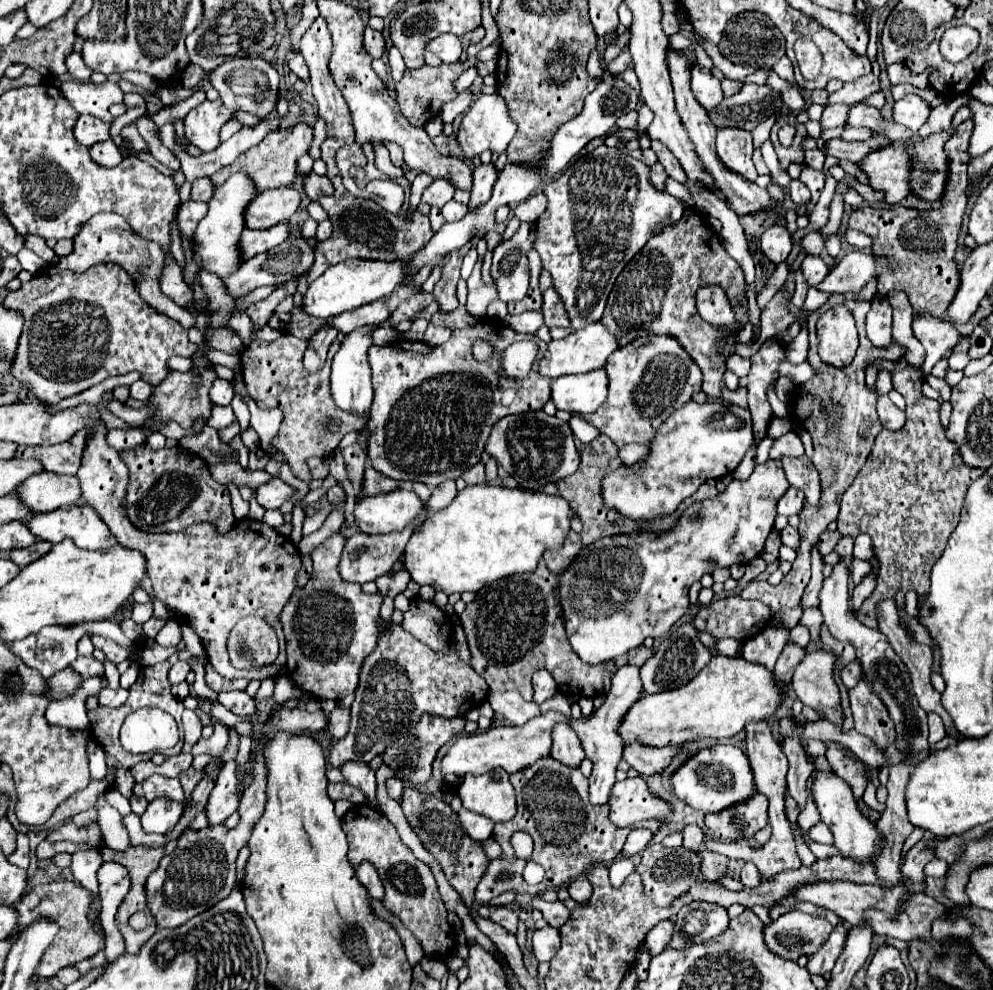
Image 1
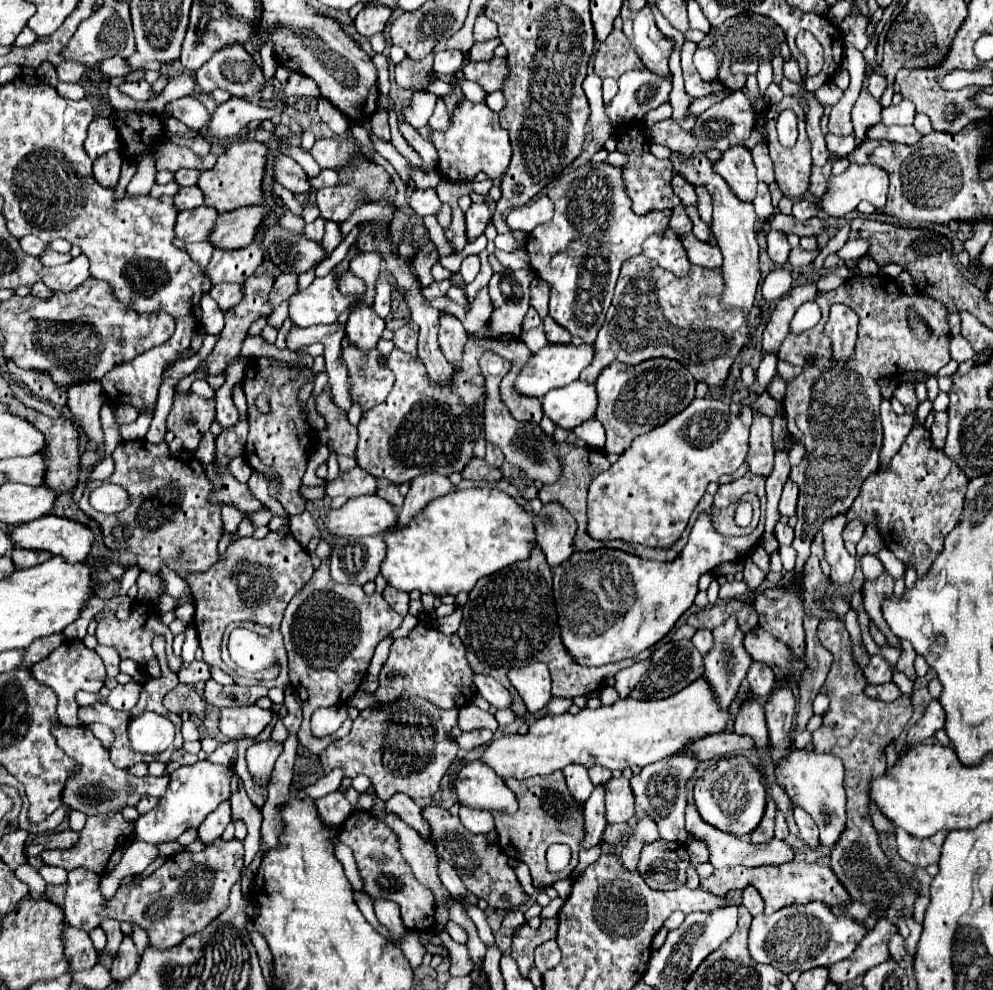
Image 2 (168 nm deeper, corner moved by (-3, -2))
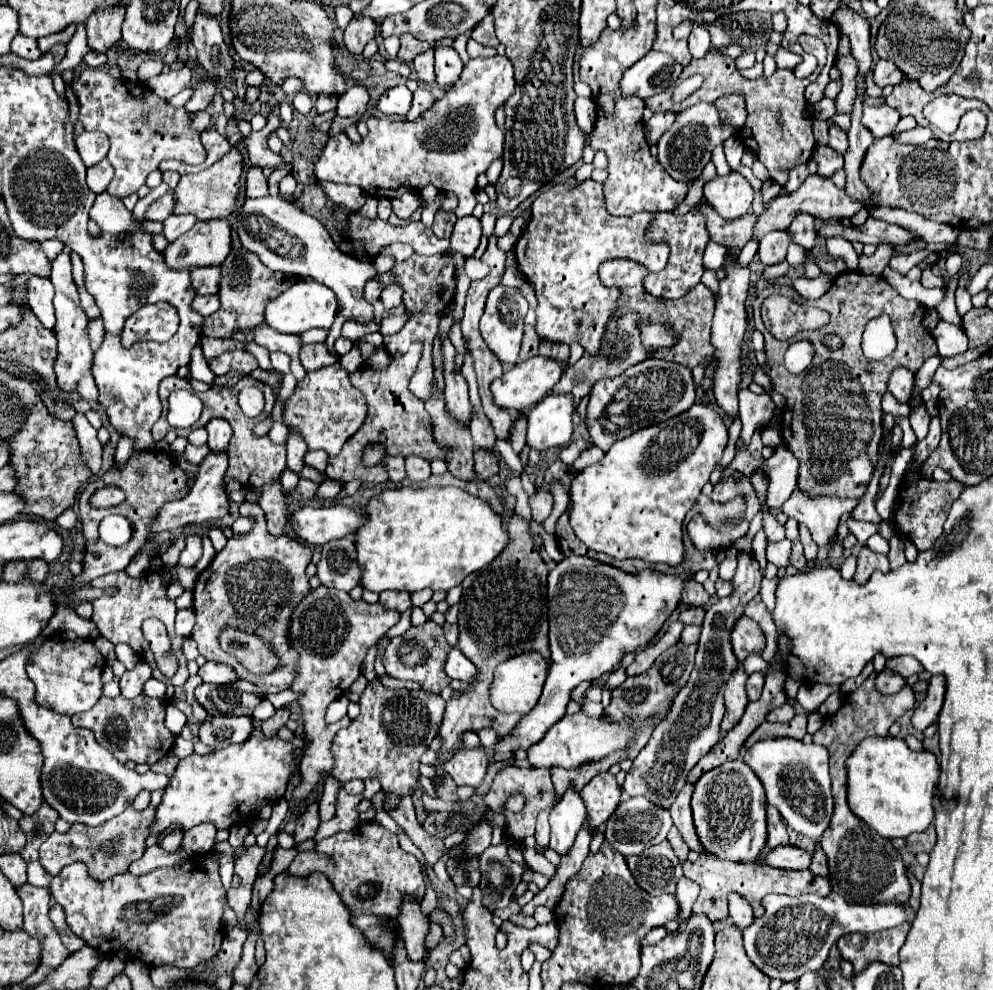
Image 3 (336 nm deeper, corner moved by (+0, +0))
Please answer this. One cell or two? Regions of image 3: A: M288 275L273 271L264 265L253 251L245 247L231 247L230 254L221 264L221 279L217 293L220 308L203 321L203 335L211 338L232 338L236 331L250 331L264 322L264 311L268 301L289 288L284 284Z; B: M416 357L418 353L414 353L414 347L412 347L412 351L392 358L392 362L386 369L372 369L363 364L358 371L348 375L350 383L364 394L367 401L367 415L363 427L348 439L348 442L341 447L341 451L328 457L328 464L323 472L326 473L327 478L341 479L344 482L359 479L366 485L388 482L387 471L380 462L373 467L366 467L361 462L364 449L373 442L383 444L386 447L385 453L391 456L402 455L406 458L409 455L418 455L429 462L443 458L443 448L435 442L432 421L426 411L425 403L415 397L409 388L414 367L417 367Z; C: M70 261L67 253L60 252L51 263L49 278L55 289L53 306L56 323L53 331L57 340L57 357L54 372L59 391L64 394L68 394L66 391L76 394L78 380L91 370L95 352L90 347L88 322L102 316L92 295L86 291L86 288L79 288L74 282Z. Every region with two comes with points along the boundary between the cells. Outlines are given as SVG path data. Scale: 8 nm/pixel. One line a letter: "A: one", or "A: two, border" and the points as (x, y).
A: one
B: one
C: two, border (79, 288), (80, 306), (89, 319)

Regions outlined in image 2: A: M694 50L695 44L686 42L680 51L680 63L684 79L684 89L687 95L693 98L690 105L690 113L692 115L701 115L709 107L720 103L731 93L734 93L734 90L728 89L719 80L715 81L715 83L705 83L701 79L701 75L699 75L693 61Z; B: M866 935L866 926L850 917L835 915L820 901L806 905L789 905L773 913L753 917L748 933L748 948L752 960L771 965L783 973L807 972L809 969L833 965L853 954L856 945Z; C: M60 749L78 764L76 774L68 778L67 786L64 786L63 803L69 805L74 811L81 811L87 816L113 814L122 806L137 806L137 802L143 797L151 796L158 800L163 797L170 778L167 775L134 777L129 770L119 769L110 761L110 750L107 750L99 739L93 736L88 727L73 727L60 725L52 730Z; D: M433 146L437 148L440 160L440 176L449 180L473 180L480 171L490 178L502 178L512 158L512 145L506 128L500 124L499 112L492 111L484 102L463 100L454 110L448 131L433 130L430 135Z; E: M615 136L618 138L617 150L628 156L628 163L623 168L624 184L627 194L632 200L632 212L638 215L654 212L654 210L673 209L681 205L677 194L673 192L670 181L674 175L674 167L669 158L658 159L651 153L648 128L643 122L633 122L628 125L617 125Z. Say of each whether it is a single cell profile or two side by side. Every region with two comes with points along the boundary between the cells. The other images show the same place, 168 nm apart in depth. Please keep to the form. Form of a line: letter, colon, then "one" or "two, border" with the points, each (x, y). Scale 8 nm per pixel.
A: two, border (725, 88), (703, 96), (697, 96), (693, 99)
B: one
C: one
D: one
E: one

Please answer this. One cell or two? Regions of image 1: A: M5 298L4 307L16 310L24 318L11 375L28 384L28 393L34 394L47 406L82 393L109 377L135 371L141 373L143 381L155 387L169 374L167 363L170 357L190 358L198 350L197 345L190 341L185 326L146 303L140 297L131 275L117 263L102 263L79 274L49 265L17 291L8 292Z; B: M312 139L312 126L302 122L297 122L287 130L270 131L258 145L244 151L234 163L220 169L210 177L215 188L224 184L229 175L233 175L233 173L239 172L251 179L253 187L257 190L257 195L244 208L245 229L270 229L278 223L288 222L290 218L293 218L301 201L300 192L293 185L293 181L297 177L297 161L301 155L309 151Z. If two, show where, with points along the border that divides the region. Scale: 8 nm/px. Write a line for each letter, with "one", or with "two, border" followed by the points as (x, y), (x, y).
A: one
B: two, border (293, 185), (279, 186), (257, 192)

